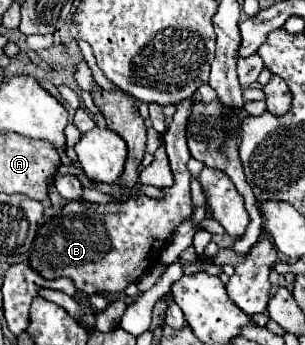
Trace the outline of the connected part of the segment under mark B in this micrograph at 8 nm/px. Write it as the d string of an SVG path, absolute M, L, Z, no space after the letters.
M198 94L176 106L176 114L164 134L164 146L174 174L174 186L164 188L164 198L152 200L148 196L136 196L132 202L124 204L90 204L70 200L62 206L60 214L38 228L28 256L32 270L46 280L62 276L70 278L84 294L118 294L158 262L166 238L180 222L190 218L194 210L190 200L190 172L186 168L186 162L190 160L186 124L194 102L198 102Z

